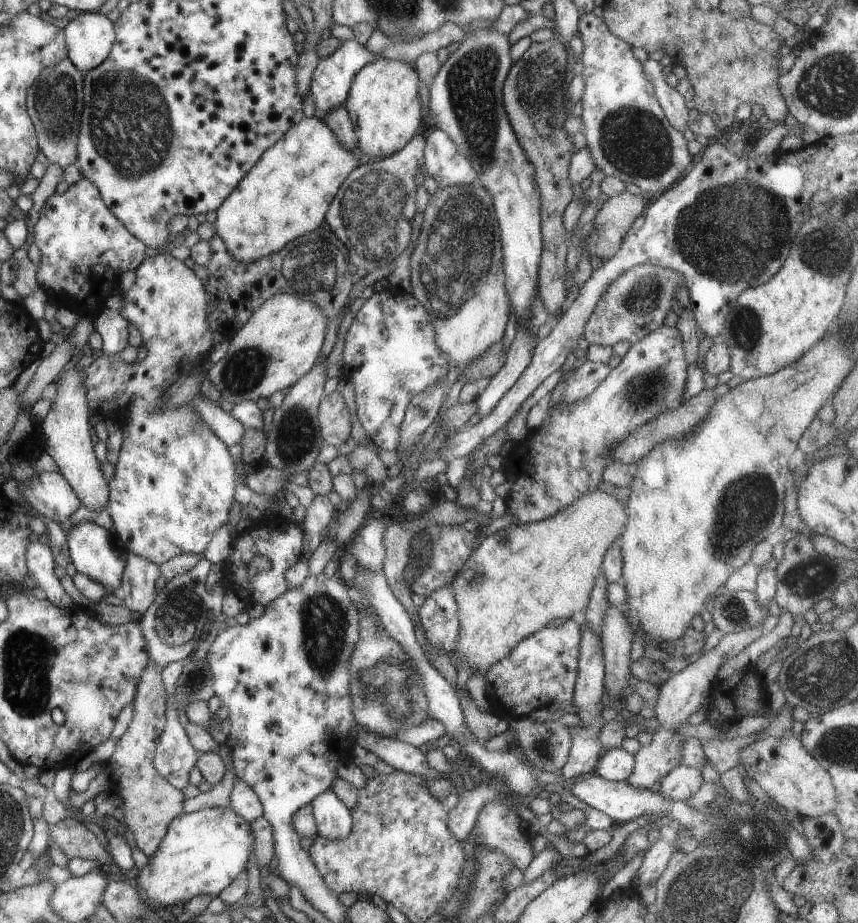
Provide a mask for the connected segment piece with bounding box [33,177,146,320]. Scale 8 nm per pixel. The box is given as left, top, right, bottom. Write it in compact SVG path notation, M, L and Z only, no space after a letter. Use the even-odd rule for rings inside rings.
M79 178L63 194L51 194L39 210L33 232L35 246L41 253L36 266L38 287L46 292L48 301L55 300L54 305L68 307L75 314L85 314L92 320L105 306L107 296L115 294L118 287L118 282L97 282L93 272L99 272L101 278L115 278L119 272L135 271L144 260L146 246L113 217L97 188L87 178ZM73 272L79 274L77 280L71 278ZM71 282L77 282L79 292L71 290Z

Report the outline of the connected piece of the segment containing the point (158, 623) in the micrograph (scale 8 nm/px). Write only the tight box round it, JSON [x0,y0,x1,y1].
[138,558,210,668]

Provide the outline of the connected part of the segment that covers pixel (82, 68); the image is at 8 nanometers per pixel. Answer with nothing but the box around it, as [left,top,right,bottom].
[62,12,113,74]

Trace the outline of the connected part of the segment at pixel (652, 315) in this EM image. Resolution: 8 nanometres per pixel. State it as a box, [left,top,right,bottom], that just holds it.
[582,264,686,347]

